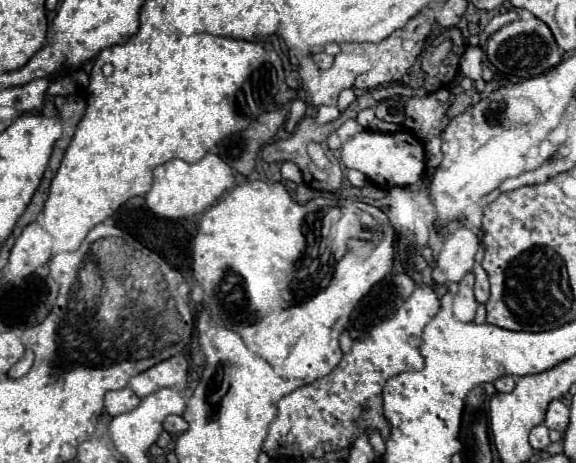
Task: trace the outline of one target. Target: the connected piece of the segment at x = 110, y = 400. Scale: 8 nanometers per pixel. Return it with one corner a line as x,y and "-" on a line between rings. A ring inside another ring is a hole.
129,387
119,389
119,391
111,391
105,397
105,409
113,417
121,415
121,413
127,413
127,411
133,411
139,403
141,403
141,399

